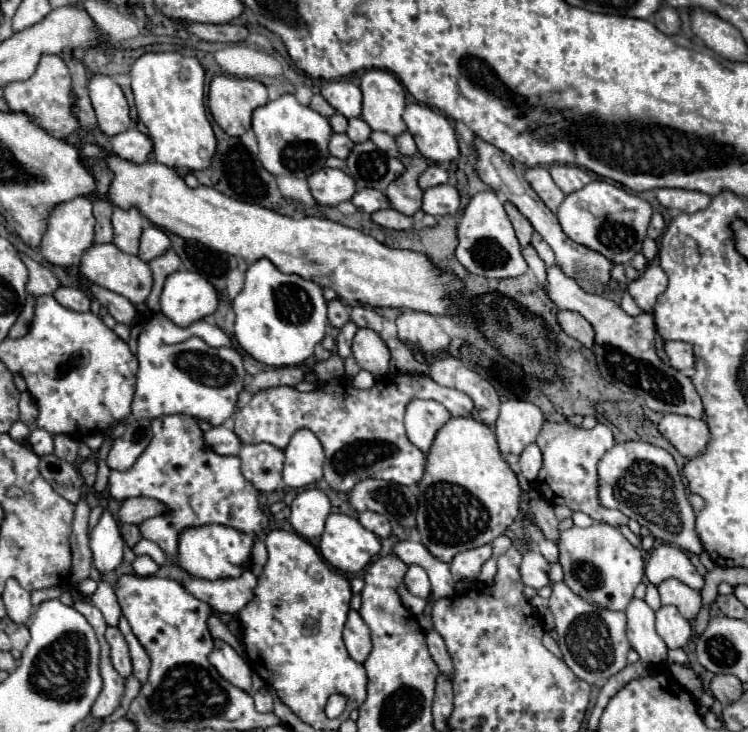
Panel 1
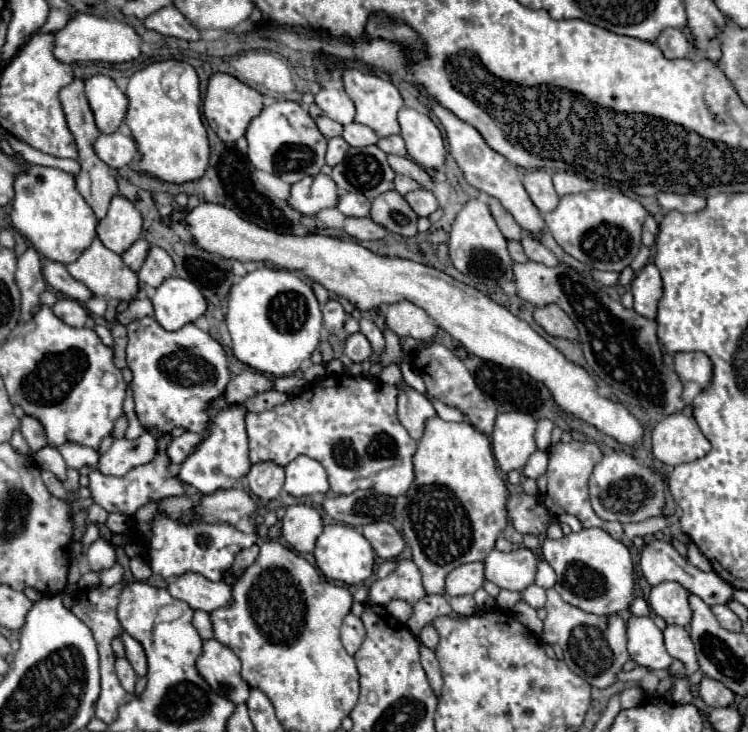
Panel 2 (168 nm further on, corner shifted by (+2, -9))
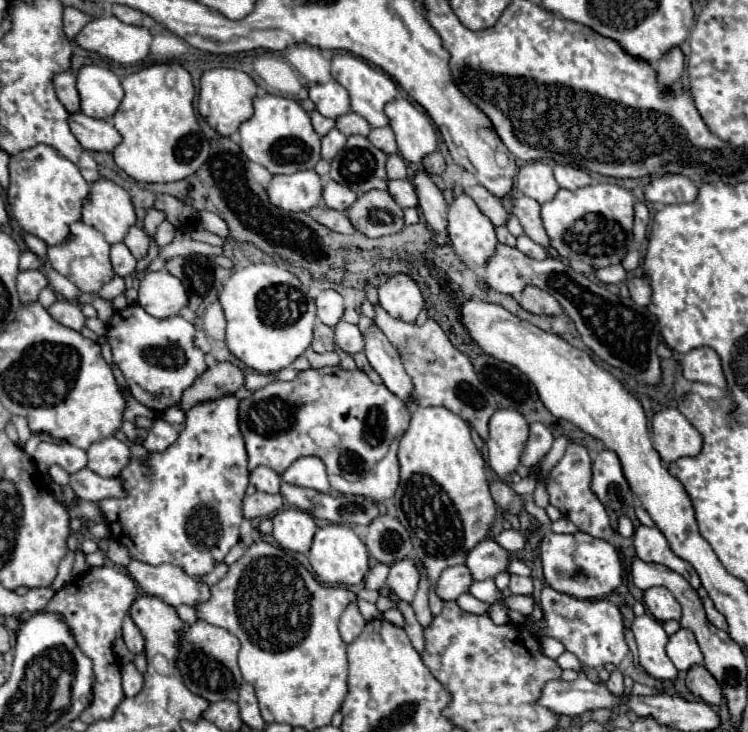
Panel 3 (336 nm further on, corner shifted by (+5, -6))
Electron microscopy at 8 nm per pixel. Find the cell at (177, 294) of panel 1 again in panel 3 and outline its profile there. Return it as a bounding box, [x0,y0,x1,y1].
[138,270,188,320]

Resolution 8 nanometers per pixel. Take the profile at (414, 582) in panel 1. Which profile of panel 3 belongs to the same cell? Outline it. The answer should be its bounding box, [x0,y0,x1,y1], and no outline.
[384,560,422,602]

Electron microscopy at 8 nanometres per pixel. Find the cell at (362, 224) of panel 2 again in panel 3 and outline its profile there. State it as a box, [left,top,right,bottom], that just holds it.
[310,208,356,234]

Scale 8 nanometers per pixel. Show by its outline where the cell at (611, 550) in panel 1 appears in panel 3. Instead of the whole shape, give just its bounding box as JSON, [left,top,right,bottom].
[540,532,622,600]

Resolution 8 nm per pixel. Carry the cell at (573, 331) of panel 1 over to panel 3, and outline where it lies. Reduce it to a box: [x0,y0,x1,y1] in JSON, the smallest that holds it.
[520,286,562,316]

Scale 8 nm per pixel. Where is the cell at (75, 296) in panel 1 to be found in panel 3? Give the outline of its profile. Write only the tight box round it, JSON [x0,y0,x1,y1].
[48,300,86,330]

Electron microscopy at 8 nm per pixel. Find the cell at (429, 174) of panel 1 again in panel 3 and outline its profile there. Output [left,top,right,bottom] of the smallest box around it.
[386,156,408,180]

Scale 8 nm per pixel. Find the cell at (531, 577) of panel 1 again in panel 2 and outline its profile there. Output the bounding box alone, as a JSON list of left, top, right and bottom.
[485,547,537,591]

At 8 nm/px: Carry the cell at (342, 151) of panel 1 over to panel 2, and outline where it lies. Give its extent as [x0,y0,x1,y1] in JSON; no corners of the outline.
[327,137,349,165]

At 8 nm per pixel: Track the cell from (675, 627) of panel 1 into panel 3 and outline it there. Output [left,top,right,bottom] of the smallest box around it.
[666,628,702,670]

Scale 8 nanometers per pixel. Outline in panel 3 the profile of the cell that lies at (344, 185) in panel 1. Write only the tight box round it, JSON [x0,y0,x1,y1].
[268,170,324,212]

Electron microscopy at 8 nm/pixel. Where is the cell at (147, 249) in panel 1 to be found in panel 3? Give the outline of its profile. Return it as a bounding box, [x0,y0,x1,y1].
[110,244,136,276]

